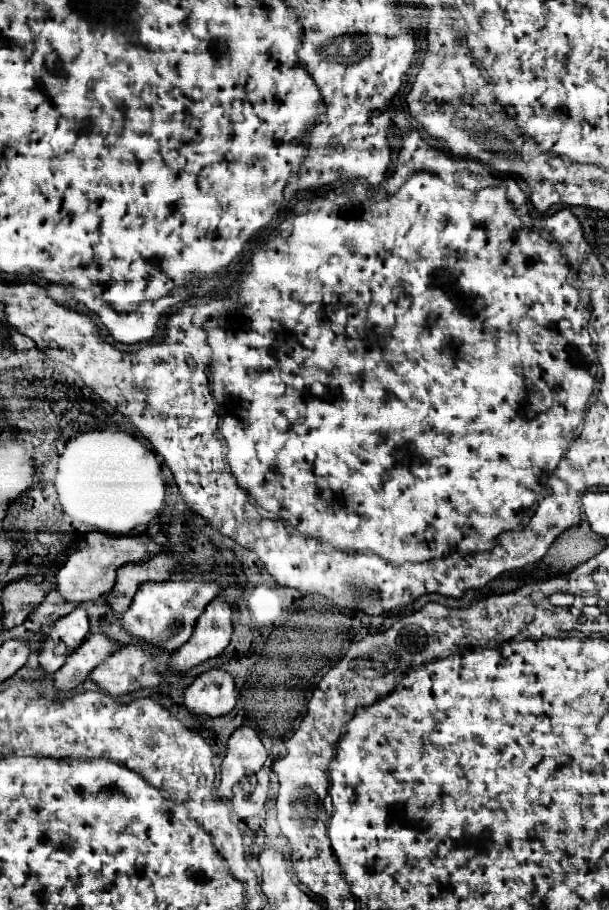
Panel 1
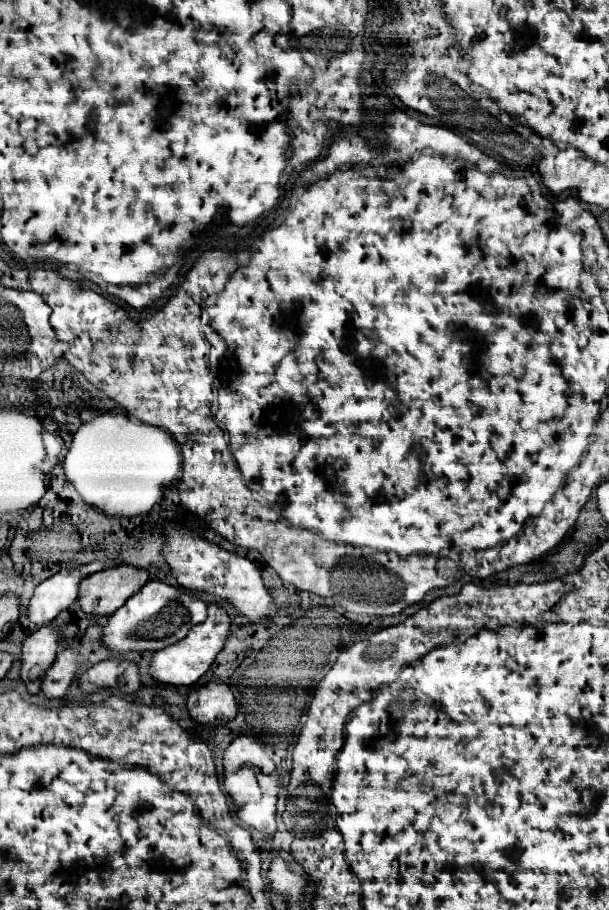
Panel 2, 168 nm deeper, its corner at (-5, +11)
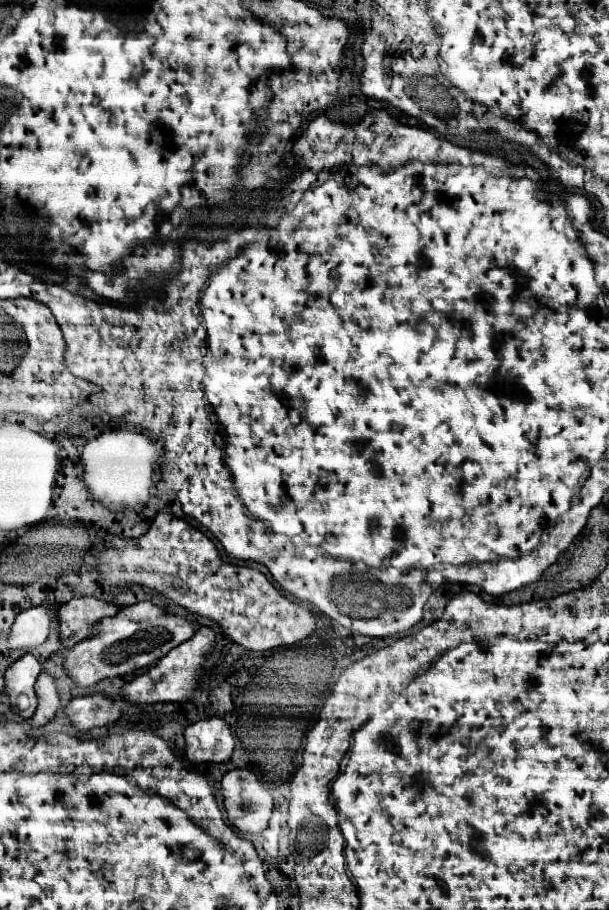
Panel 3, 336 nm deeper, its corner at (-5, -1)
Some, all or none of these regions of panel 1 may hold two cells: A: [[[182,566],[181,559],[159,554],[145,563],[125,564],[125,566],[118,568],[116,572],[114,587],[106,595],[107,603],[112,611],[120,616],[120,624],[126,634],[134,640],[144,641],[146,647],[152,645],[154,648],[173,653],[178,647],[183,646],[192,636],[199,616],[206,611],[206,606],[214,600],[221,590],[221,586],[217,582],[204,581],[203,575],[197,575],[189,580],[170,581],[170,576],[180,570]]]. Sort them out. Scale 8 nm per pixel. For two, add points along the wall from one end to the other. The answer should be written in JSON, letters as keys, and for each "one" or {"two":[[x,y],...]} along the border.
{"A":{"two":[[169,580],[146,581],[134,593],[129,605],[120,616]]}}

